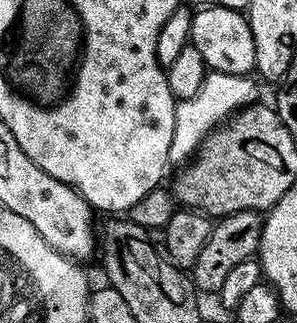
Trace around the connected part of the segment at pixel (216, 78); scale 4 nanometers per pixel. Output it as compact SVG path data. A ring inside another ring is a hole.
M209 70L206 81L202 81L202 89L194 93L194 97L181 99L176 104L174 113L174 137L170 141L169 164L183 165L196 154L200 143L214 128L220 126L225 119L231 119L243 107L251 107L257 102L255 78L246 75L231 75L221 71Z

